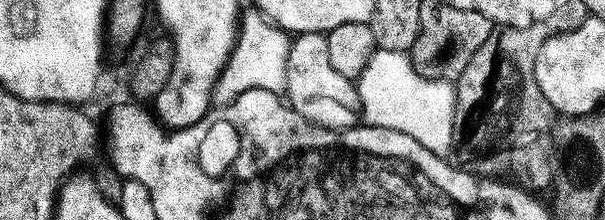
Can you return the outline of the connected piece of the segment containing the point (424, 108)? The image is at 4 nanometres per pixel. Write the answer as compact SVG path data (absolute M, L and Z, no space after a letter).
M377 49L358 78L360 113L369 125L386 127L410 135L426 151L448 155L456 119L456 91L451 81L427 81L412 66L408 53Z

